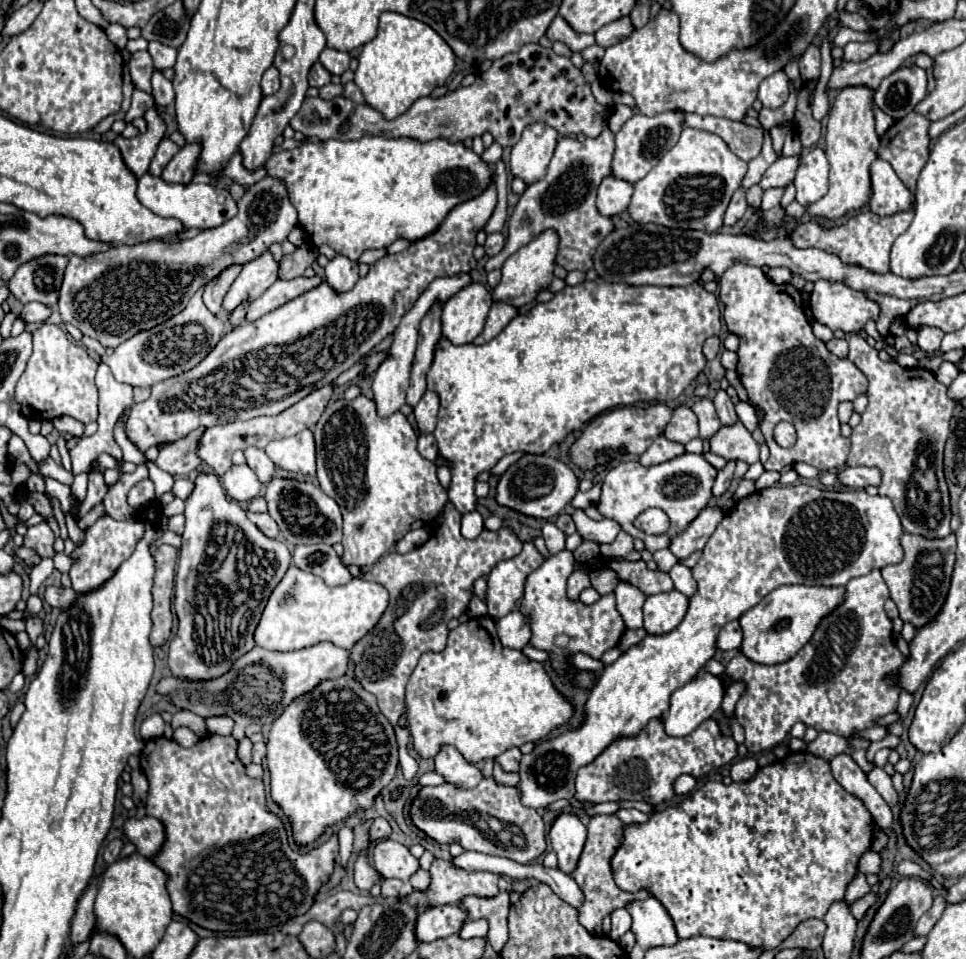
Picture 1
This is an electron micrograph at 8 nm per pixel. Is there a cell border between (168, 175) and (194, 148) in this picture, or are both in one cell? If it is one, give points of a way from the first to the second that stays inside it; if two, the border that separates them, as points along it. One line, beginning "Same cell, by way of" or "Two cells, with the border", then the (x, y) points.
Same cell, by way of (170, 168)

